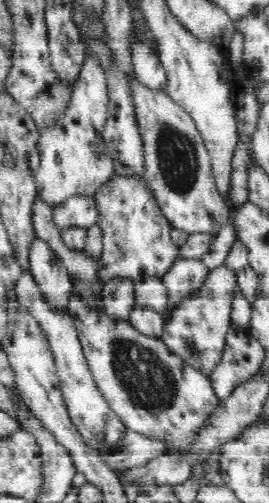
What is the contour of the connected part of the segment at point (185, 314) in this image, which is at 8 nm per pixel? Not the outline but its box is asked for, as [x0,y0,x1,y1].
[160,265,236,376]

